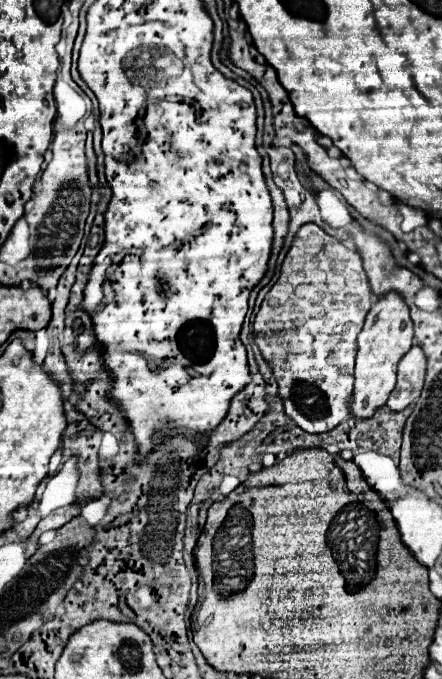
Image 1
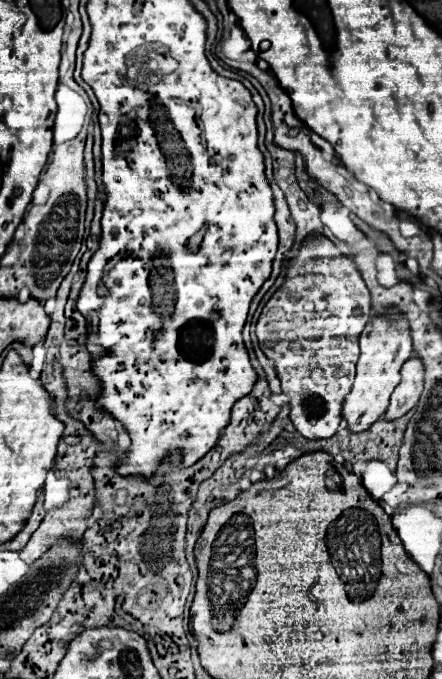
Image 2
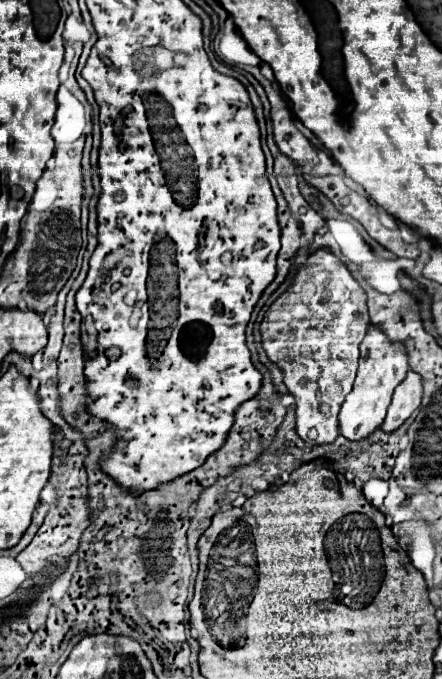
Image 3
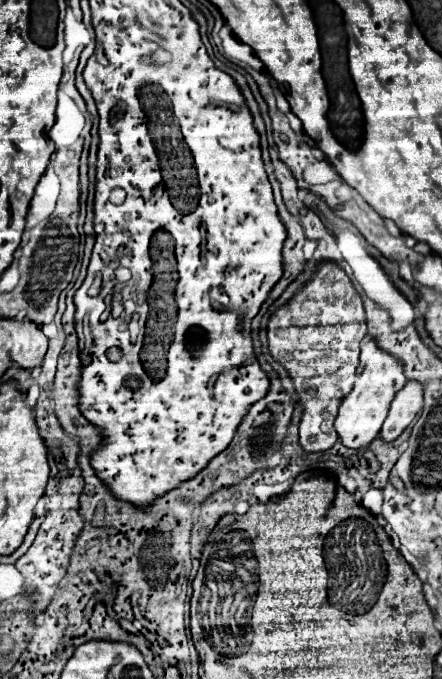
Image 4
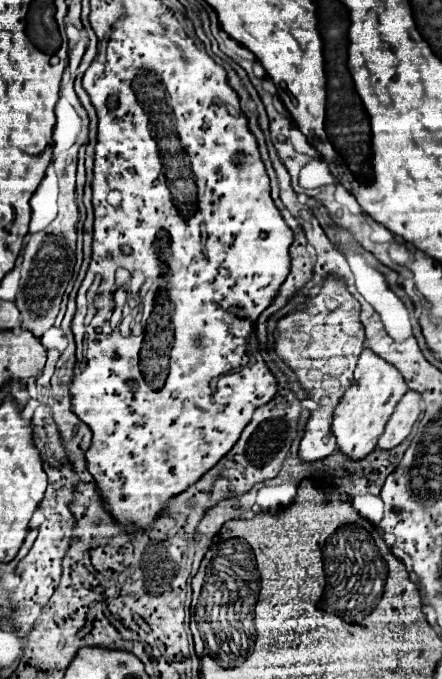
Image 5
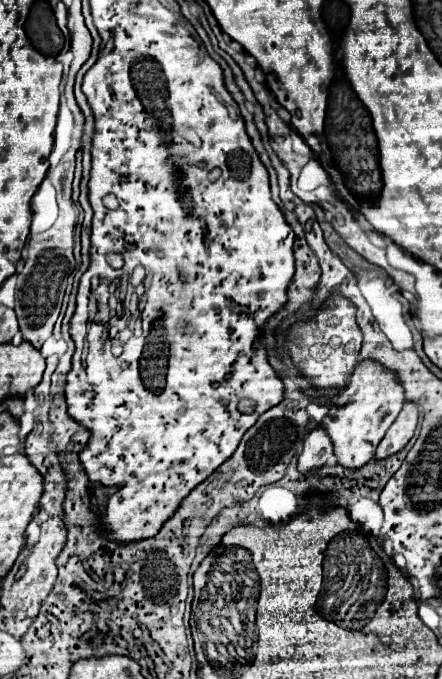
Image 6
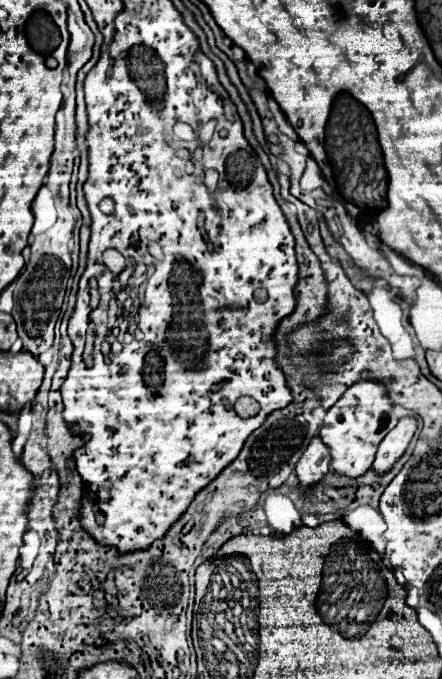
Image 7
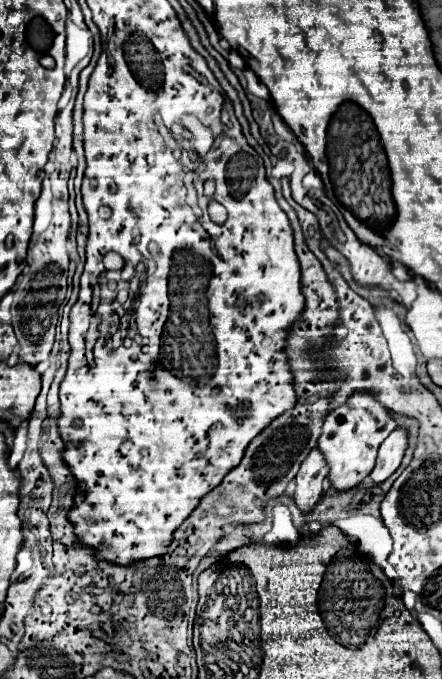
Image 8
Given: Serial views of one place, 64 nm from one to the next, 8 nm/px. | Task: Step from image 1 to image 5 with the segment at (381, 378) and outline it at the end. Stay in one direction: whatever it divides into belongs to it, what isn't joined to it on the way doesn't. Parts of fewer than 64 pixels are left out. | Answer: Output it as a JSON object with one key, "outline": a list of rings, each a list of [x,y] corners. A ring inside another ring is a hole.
{"outline":[[[364,350],[354,370],[354,386],[344,392],[340,404],[334,408],[332,434],[336,436],[338,450],[350,460],[366,458],[376,448],[378,438],[382,436],[384,426],[404,392],[408,392],[408,386],[404,384],[400,372],[396,372],[396,368],[392,368],[392,364],[386,360],[380,360],[378,356],[372,356],[372,352]]]}

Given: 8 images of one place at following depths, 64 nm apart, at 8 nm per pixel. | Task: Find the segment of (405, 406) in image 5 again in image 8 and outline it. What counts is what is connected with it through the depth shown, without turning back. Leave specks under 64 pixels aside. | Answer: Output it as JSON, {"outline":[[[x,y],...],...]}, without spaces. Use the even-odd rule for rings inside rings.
{"outline":[[[396,428],[382,444],[380,444],[380,450],[378,450],[378,460],[376,460],[376,466],[370,474],[372,482],[374,484],[382,484],[386,478],[390,478],[402,458],[404,458],[404,452],[406,452],[406,430],[402,428]]]}

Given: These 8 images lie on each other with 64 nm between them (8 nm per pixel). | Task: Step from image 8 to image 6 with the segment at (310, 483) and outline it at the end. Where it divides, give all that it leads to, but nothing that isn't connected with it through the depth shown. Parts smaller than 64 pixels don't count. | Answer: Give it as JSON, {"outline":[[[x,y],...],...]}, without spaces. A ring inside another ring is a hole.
{"outline":[[[314,428],[304,440],[304,450],[298,458],[298,470],[302,474],[310,474],[312,470],[322,468],[332,458],[332,442],[324,436],[322,428]]]}

